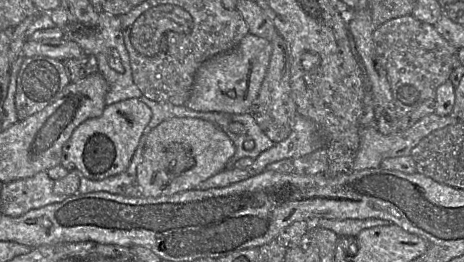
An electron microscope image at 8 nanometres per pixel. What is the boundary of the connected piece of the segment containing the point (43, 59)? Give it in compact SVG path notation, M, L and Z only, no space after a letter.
M47 56L25 57L17 75L18 120L24 120L54 102L70 82L63 61Z

